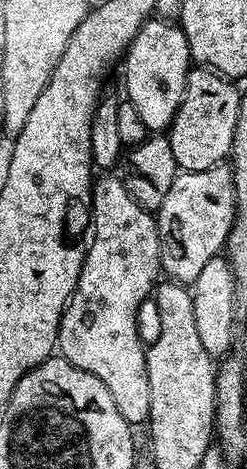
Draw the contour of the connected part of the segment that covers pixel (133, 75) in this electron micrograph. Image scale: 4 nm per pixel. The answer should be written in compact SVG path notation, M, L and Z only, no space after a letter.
M158 16L152 17L132 40L122 66L123 82L127 85L126 101L137 108L137 116L141 116L148 131L166 131L175 119L185 92L187 74L193 68L193 59L182 26Z

